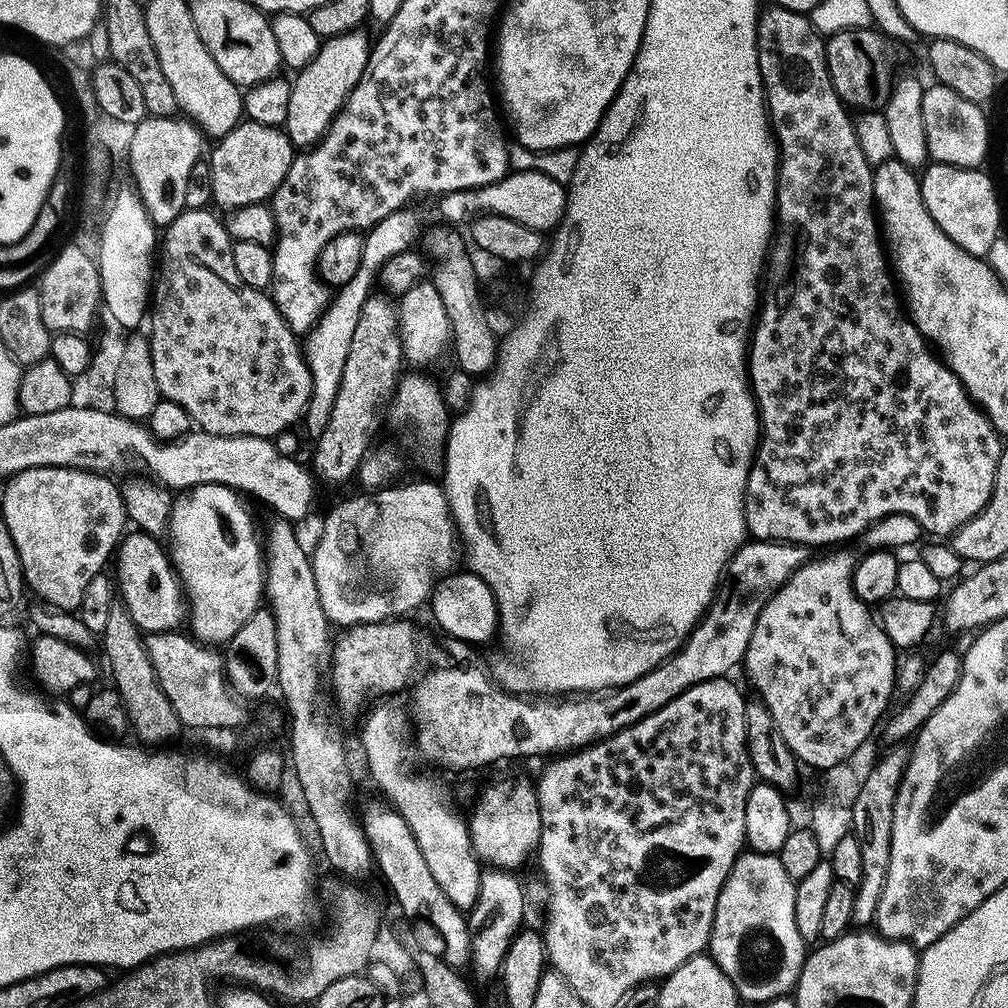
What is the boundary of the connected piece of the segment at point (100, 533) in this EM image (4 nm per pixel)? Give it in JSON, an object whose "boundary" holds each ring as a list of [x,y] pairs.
{"boundary":[[[38,468],[26,470],[24,473],[19,473],[7,481],[6,487],[8,489],[4,492],[4,512],[2,512],[2,519],[6,522],[6,526],[10,530],[10,538],[14,538],[14,546],[22,546],[22,544],[34,544],[36,540],[124,540],[126,536],[126,530],[124,527],[129,527],[130,521],[127,514],[127,508],[124,505],[124,493],[122,491],[121,485],[117,483],[111,475],[101,475],[98,472],[84,472],[82,469],[72,469],[72,468]]]}

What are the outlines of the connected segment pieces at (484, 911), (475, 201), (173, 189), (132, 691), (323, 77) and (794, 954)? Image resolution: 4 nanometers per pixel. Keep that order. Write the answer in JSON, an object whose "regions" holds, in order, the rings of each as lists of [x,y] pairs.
{"regions":[[[[488,870],[481,878],[481,893],[478,894],[477,906],[470,913],[470,925],[472,931],[472,958],[471,967],[476,967],[484,976],[501,975],[504,959],[514,942],[514,938],[519,936],[524,924],[524,888],[516,881],[517,877],[513,873],[503,870]]],[[[513,171],[494,185],[446,195],[439,204],[441,214],[452,224],[467,223],[483,215],[494,215],[510,219],[532,231],[548,234],[555,231],[564,220],[568,209],[568,191],[565,185],[562,186],[544,172]]],[[[155,119],[143,120],[135,128],[128,148],[130,172],[136,182],[140,200],[149,213],[154,225],[167,228],[184,211],[187,211],[186,193],[190,174],[196,164],[201,163],[206,137],[191,120]]],[[[115,602],[112,606],[102,641],[114,678],[114,688],[124,703],[133,733],[136,732],[142,740],[140,742],[150,748],[160,748],[156,746],[162,746],[176,739],[180,732],[183,733],[183,724],[170,705],[170,700],[162,690],[161,684],[157,682],[143,633],[135,626],[123,603]]],[[[367,31],[351,32],[342,38],[321,43],[318,58],[305,68],[299,69],[297,80],[290,94],[290,118],[286,125],[292,145],[298,150],[311,150],[330,132],[333,122],[352,91],[362,82],[366,66],[372,61],[373,41],[368,41]]],[[[749,851],[747,854],[741,855],[740,859],[736,861],[734,870],[730,874],[730,878],[726,882],[726,886],[718,898],[718,910],[716,911],[716,917],[714,918],[714,930],[712,931],[710,955],[713,962],[715,962],[722,970],[722,974],[726,974],[726,978],[730,978],[730,982],[734,982],[736,992],[740,995],[740,999],[745,1005],[756,1004],[756,1006],[762,1006],[766,1002],[782,1000],[791,997],[793,993],[795,993],[796,984],[800,980],[804,964],[810,955],[809,945],[805,944],[802,934],[798,934],[798,922],[794,919],[796,885],[797,881],[792,880],[790,874],[786,874],[786,870],[783,869],[779,855],[767,856],[761,852]]]]}

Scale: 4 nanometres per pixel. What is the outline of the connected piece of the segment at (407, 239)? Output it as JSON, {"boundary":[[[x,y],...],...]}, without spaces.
{"boundary":[[[412,210],[395,212],[390,218],[384,219],[382,223],[371,229],[365,237],[362,262],[360,262],[356,277],[335,293],[332,303],[327,311],[324,312],[323,318],[305,339],[305,360],[308,363],[308,369],[311,370],[313,391],[317,395],[322,394],[322,406],[318,406],[318,404],[309,405],[304,419],[304,424],[308,426],[308,432],[312,435],[312,438],[319,438],[331,420],[333,406],[341,388],[344,368],[346,368],[346,362],[348,362],[350,356],[352,342],[358,323],[360,323],[362,310],[366,302],[374,294],[384,265],[390,259],[404,252],[411,251],[415,245],[413,243],[417,234],[418,222]]]}

